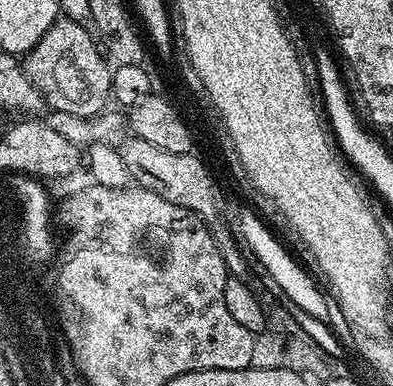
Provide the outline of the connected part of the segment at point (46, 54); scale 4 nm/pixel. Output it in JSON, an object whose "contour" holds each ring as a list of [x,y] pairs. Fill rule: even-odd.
{"contour":[[[60,17],[51,25],[42,40],[26,52],[24,70],[28,81],[32,81],[34,88],[49,106],[51,103],[54,111],[76,113],[76,117],[91,119],[107,110],[111,102],[112,67],[100,50],[95,36],[87,28],[86,32],[77,23],[77,18],[74,19]]]}

